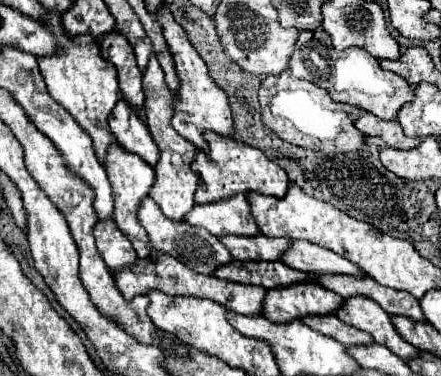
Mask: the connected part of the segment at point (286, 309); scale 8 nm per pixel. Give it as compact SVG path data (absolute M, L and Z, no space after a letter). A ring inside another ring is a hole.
M297 283L293 287L279 287L267 291L265 297L265 317L271 323L291 323L295 319L303 319L307 315L333 315L337 309L341 309L345 303L343 297L323 289L321 285L315 283Z

